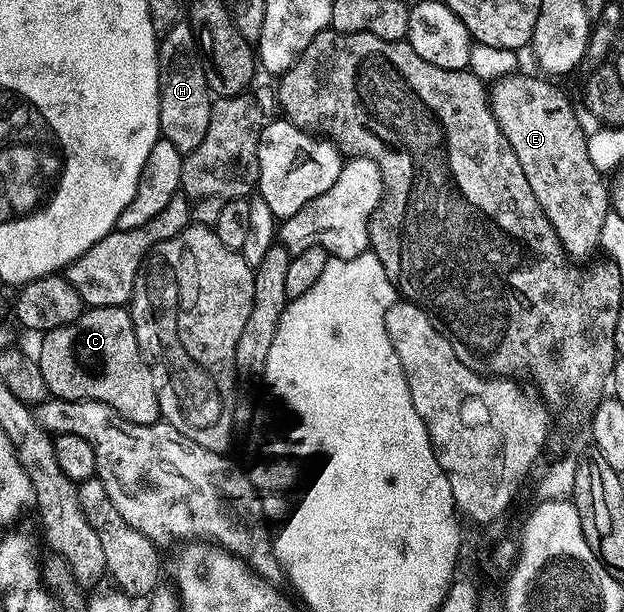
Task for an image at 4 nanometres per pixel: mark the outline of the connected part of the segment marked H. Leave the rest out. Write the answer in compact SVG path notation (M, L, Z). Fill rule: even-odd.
M188 22L177 23L160 36L157 48L159 69L159 125L161 138L171 141L182 156L189 155L203 137L207 137L207 125L211 121L214 100L207 85L203 59L197 50L197 39Z

